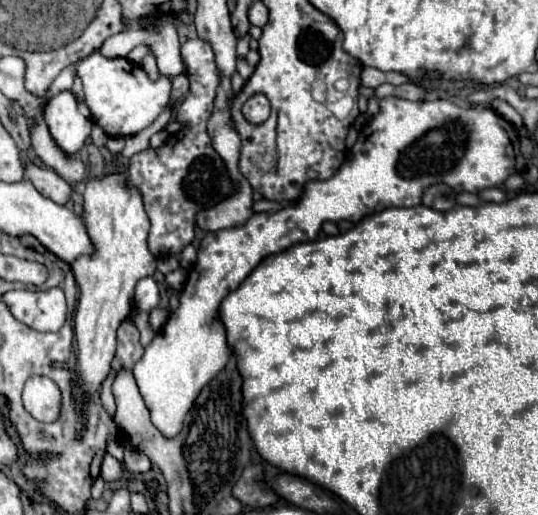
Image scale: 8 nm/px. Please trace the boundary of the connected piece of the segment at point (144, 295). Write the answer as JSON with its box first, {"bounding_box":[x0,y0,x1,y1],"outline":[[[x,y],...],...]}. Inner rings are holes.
{"bounding_box":[135,277,159,313],"outline":[[[143,277],[135,287],[135,307],[149,313],[157,305],[159,305],[159,287],[153,277]]]}

